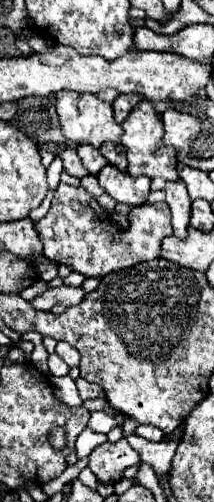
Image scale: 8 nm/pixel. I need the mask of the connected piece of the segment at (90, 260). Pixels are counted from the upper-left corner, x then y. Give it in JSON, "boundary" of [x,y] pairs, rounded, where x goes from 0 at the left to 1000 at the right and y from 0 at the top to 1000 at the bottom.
{"boundary":[[[271,369],[243,412],[224,428],[168,444],[168,460],[187,464],[187,476],[206,484],[196,504],[215,516],[336,528],[402,552],[486,552],[523,540],[561,540],[748,512],[757,476],[804,468],[794,416],[776,404],[626,412],[607,436],[607,456],[561,460],[514,444],[505,424],[467,416],[449,396],[393,373]]]}

